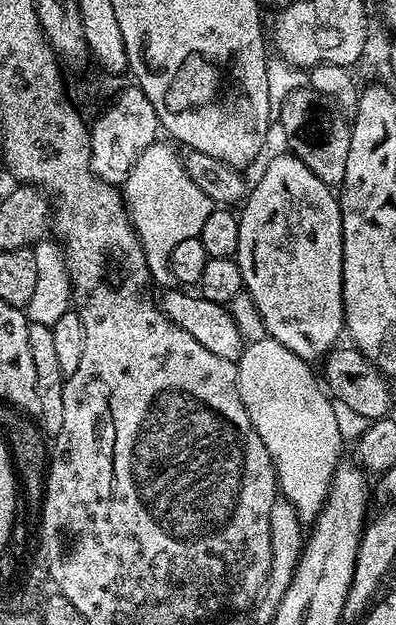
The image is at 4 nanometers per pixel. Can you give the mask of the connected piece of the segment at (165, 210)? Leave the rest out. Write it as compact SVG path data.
M162 140L154 142L139 156L124 185L126 210L130 214L130 222L144 248L146 266L150 269L151 279L155 283L171 277L170 257L172 256L172 248L176 248L176 244L180 244L180 240L197 238L204 220L208 220L212 209L212 201L192 182L190 174L183 166L183 159L180 154L173 150L175 147L173 145L170 145L171 147L165 146L162 142Z

